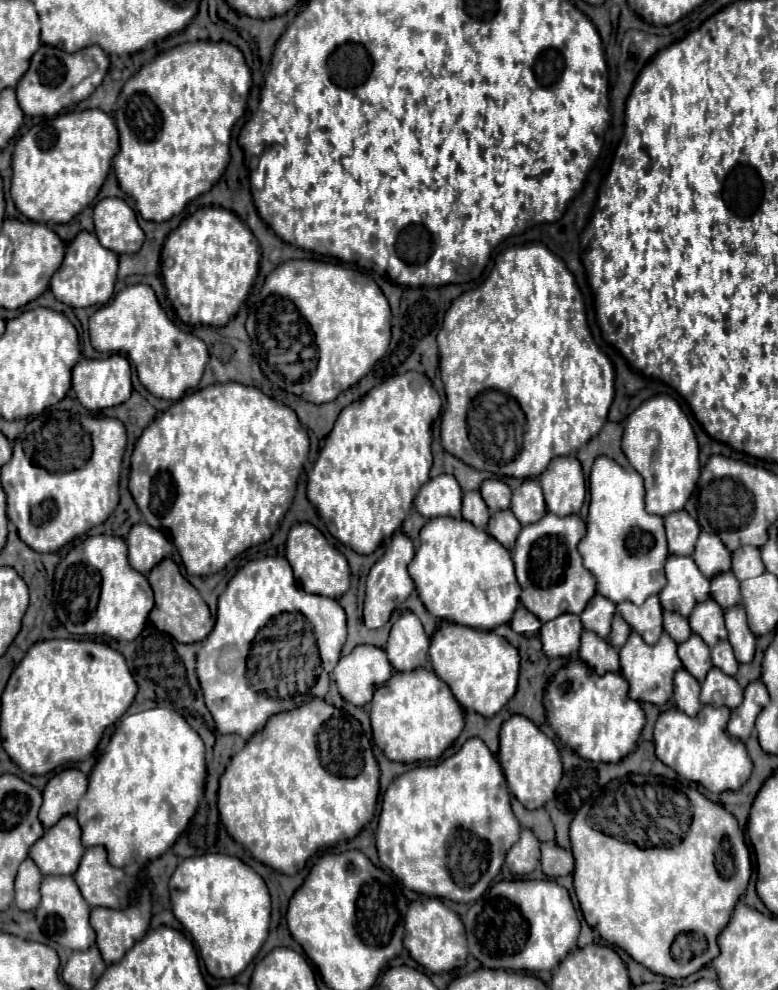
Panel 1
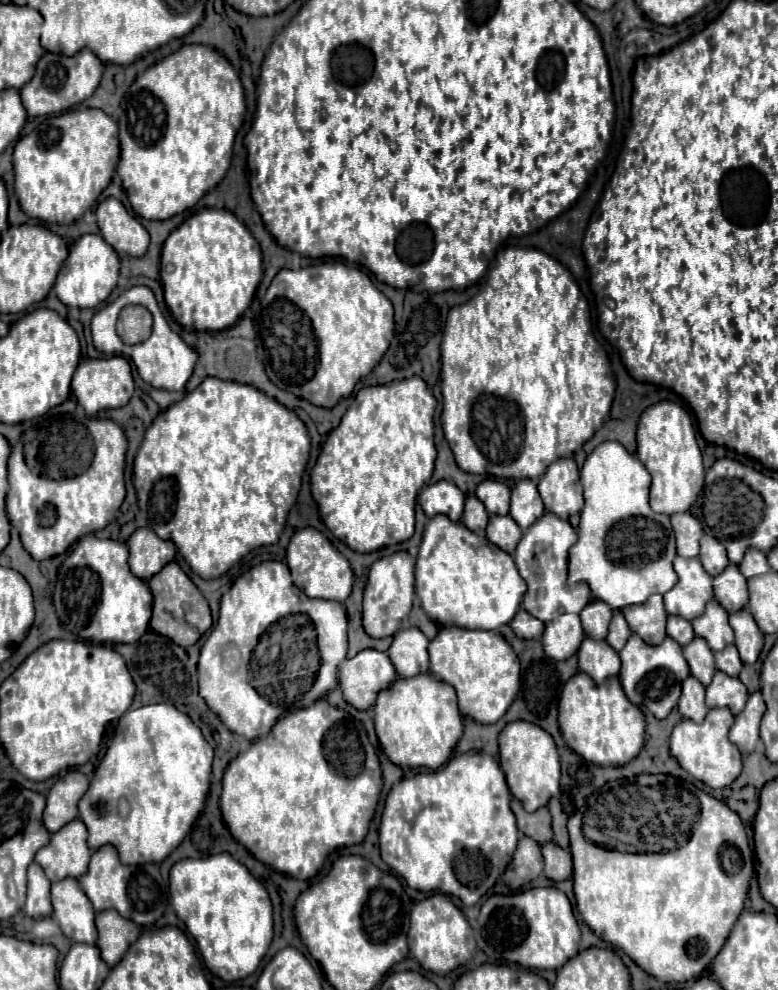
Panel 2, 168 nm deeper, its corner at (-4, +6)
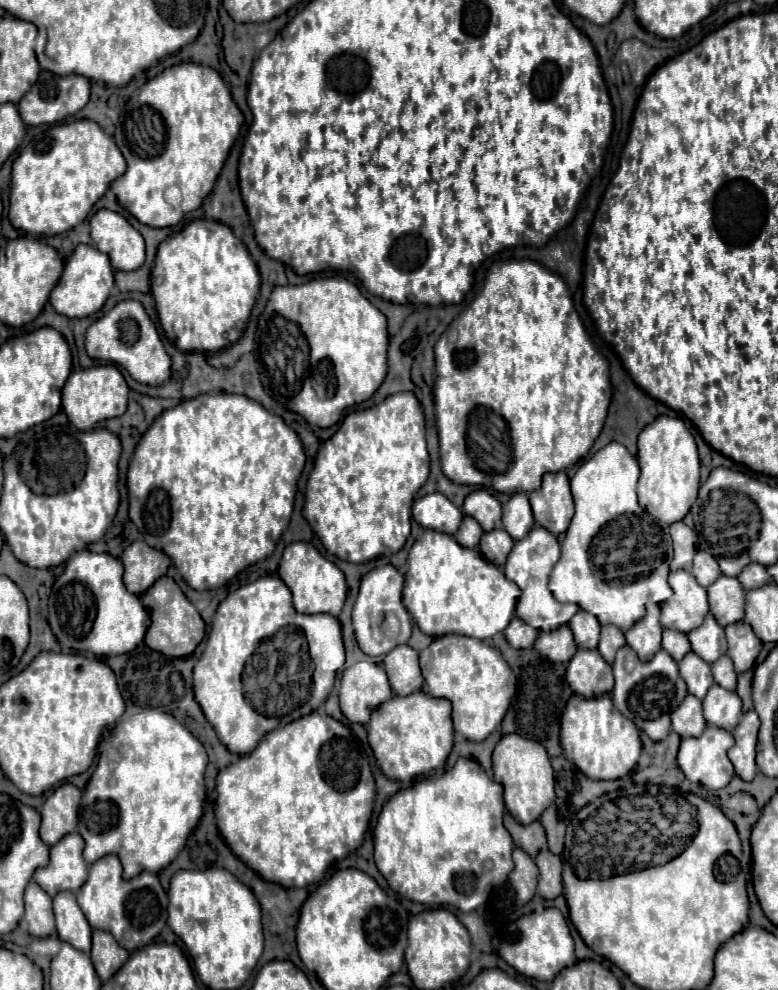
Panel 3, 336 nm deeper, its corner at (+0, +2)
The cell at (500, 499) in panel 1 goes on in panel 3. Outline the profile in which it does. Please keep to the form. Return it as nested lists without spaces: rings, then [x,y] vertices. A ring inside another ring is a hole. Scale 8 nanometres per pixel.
[[[474,490],[472,494],[468,494],[462,510],[466,516],[474,518],[482,526],[484,532],[502,528],[502,520],[500,520],[502,518],[502,506],[486,490]]]

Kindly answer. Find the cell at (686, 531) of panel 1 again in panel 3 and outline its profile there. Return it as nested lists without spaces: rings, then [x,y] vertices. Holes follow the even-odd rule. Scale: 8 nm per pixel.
[[[676,522],[670,526],[670,534],[674,542],[674,558],[670,570],[690,570],[692,558],[696,554],[696,532],[684,522]]]

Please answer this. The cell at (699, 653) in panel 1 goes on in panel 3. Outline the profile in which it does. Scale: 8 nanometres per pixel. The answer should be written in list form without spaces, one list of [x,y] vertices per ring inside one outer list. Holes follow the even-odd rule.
[[[688,652],[688,656],[684,656],[684,660],[680,660],[678,668],[680,668],[682,678],[688,684],[688,692],[692,696],[696,696],[698,700],[702,700],[706,696],[708,688],[714,684],[710,664],[704,664],[704,660],[700,660],[700,656],[696,656],[694,652]]]

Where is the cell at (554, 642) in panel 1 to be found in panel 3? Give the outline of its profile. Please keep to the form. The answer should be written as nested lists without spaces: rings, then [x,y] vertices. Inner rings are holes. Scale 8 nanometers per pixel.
[[[560,626],[558,630],[540,634],[536,638],[534,648],[552,662],[568,662],[576,652],[576,644],[572,640],[572,632],[568,626]]]

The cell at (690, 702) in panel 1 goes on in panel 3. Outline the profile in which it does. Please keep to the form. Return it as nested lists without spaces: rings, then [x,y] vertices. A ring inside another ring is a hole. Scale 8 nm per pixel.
[[[686,696],[684,704],[672,712],[672,732],[676,732],[680,738],[700,736],[704,732],[706,720],[702,716],[702,702],[696,700],[696,696]]]

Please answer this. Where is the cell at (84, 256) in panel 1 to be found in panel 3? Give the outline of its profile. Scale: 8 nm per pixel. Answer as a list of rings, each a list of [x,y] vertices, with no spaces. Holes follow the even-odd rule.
[[[80,244],[74,250],[72,258],[66,262],[60,282],[56,284],[56,288],[50,294],[50,304],[54,306],[54,310],[58,314],[64,314],[70,320],[88,318],[104,306],[104,302],[110,296],[112,286],[114,286],[114,268],[108,264],[108,256],[104,256],[104,252],[100,252],[92,246]]]

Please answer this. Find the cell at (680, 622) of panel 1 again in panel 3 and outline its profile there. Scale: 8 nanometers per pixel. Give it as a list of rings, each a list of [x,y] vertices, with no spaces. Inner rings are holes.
[[[664,630],[662,648],[664,648],[676,662],[680,662],[680,660],[690,652],[690,644],[688,644],[686,634],[676,632],[676,630]]]

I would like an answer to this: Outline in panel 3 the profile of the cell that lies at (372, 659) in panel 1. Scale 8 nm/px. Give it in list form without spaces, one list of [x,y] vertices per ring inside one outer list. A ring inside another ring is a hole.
[[[356,662],[340,680],[340,708],[350,722],[368,724],[372,710],[392,698],[392,688],[382,664]]]

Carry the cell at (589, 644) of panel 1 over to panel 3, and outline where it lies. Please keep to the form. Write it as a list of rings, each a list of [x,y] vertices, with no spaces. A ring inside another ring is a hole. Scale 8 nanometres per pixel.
[[[580,648],[576,656],[568,662],[566,682],[574,690],[574,694],[592,698],[612,692],[612,668],[604,662],[600,652]]]

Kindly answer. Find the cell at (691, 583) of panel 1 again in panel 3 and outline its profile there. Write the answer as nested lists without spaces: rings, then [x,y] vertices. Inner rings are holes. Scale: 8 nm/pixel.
[[[670,572],[668,584],[674,590],[674,594],[672,594],[670,600],[666,600],[662,604],[662,618],[660,618],[660,622],[662,622],[664,628],[670,628],[670,630],[678,630],[678,632],[688,634],[690,630],[698,628],[704,622],[704,616],[708,614],[706,590],[696,582],[696,578],[690,572]]]

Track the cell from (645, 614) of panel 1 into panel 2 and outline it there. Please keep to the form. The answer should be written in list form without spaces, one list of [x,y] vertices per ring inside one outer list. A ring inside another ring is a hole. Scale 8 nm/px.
[[[660,594],[650,596],[644,604],[626,606],[622,610],[632,632],[636,632],[648,644],[660,644],[666,636],[666,610]]]

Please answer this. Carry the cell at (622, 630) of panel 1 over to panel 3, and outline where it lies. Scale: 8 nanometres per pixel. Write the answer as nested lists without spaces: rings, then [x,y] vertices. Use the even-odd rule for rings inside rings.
[[[602,626],[602,634],[600,634],[600,644],[598,644],[598,652],[602,654],[602,658],[612,664],[616,652],[626,644],[624,640],[624,632],[620,632],[620,628],[616,626]]]

